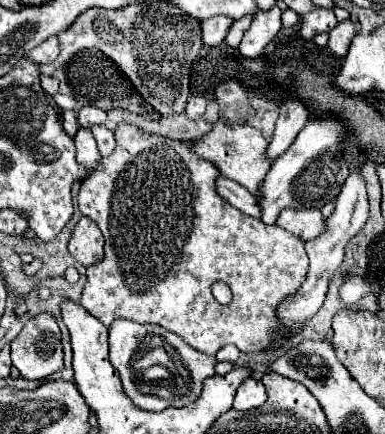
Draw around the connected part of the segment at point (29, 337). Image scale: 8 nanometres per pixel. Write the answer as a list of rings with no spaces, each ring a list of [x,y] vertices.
[[[41,313],[25,323],[21,333],[11,341],[11,361],[19,369],[21,379],[41,383],[55,371],[63,369],[63,349],[61,349],[61,331],[51,313]]]

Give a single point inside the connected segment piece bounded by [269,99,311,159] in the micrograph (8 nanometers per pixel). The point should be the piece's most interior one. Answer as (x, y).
(294, 114)

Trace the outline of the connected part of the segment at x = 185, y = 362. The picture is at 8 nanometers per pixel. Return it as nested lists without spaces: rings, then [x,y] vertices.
[[[117,319],[109,327],[109,359],[111,365],[121,375],[125,395],[133,401],[135,407],[143,411],[163,411],[167,407],[185,407],[193,403],[201,395],[201,383],[215,373],[215,363],[217,363],[215,357],[199,353],[197,349],[187,345],[183,339],[167,331],[165,327],[153,323],[135,323],[129,319]]]

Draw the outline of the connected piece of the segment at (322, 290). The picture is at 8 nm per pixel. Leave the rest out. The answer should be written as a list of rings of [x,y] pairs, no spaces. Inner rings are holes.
[[[351,171],[351,175],[347,177],[341,193],[337,195],[337,199],[333,201],[335,209],[333,209],[333,215],[325,219],[325,231],[307,241],[305,243],[305,251],[309,255],[309,271],[307,271],[307,277],[305,281],[301,283],[301,287],[289,295],[287,299],[283,299],[277,307],[277,319],[279,323],[283,325],[283,331],[281,331],[281,337],[275,335],[273,341],[263,349],[263,353],[275,353],[277,349],[281,349],[291,337],[297,337],[307,321],[321,309],[323,301],[325,301],[325,295],[327,295],[327,285],[333,277],[333,273],[339,269],[339,265],[343,263],[343,257],[345,257],[345,247],[347,243],[363,229],[365,221],[369,219],[369,203],[367,203],[367,185],[365,185],[365,179],[361,175],[361,171]]]

